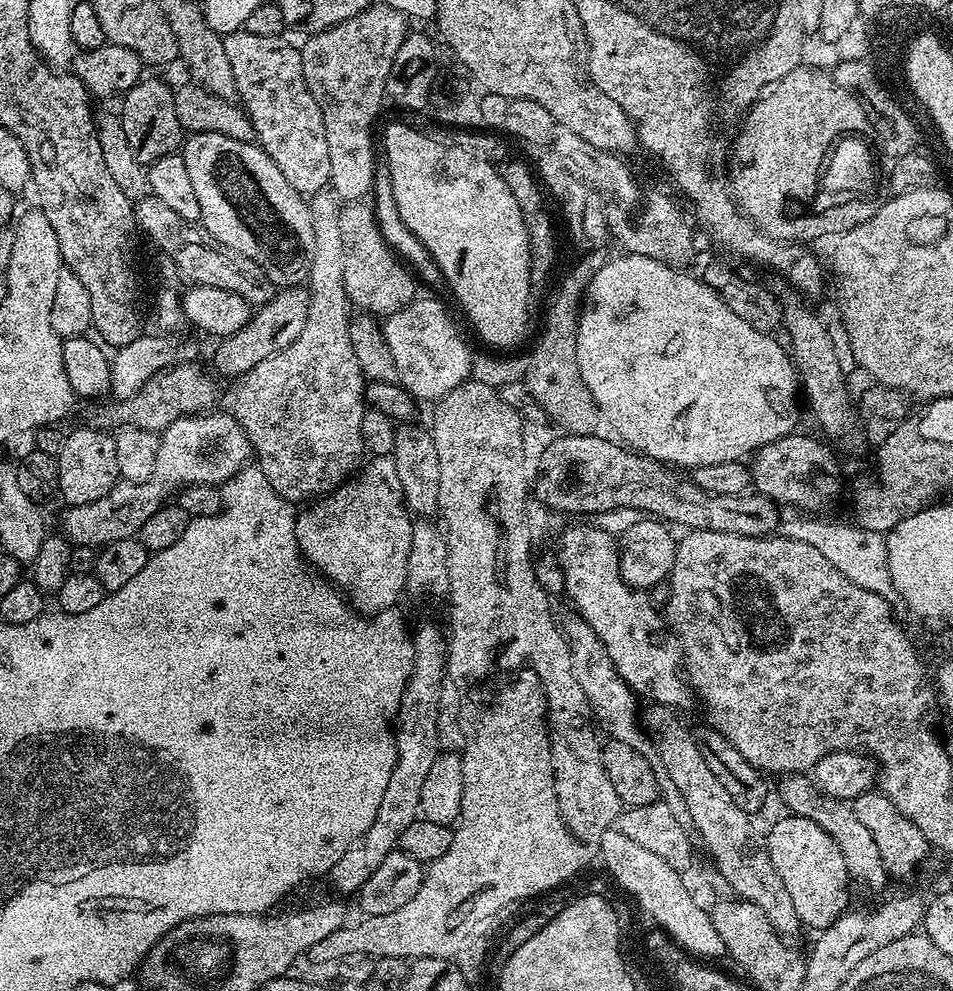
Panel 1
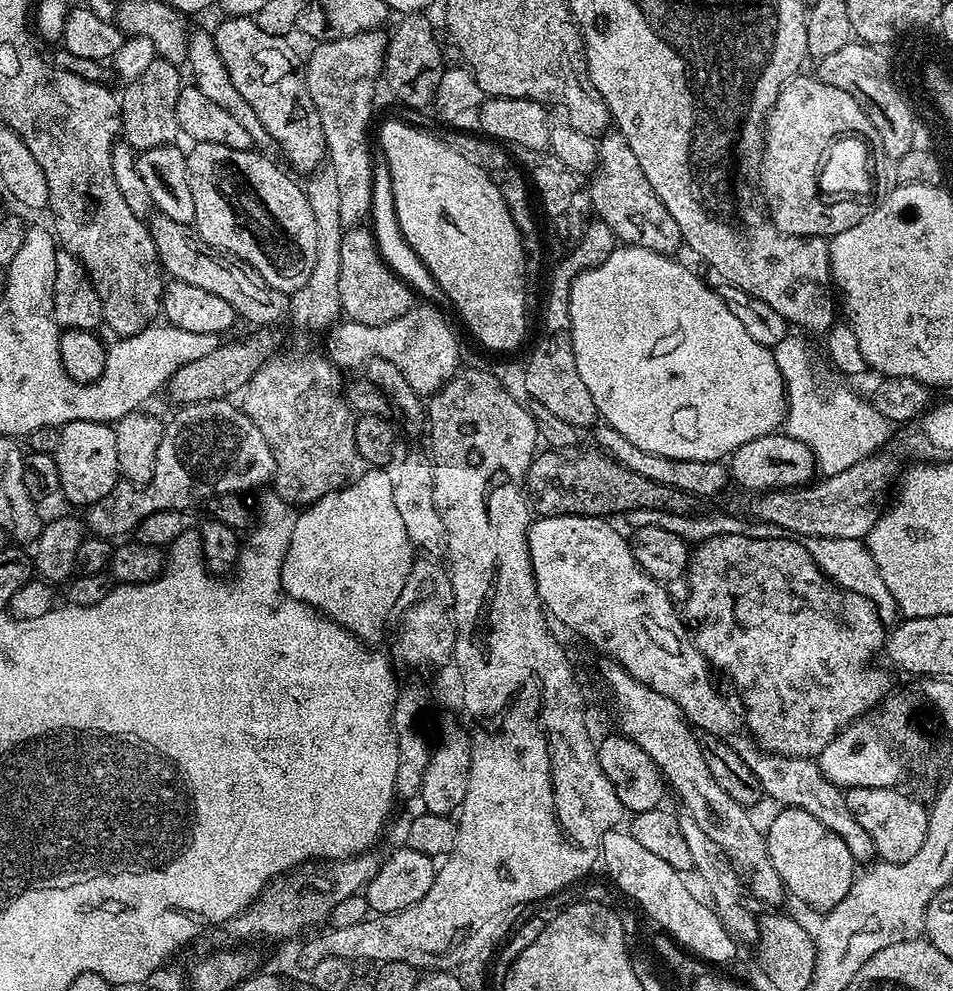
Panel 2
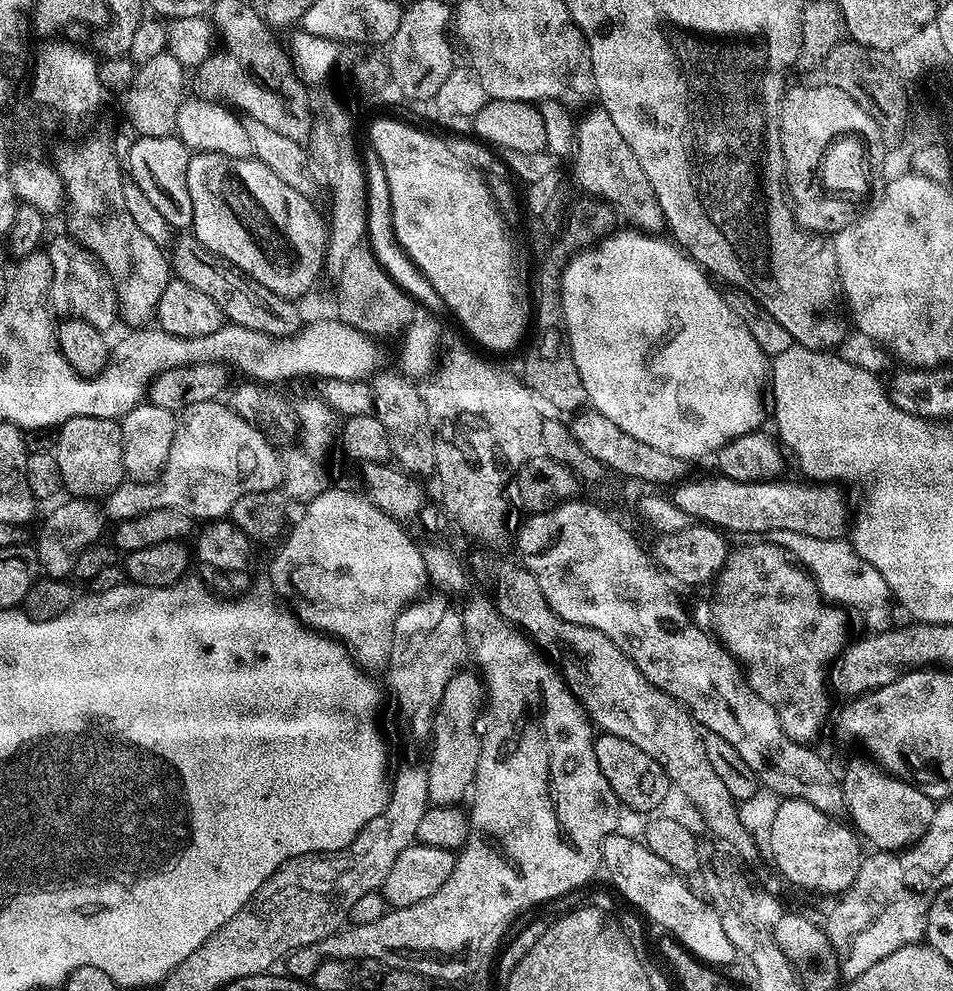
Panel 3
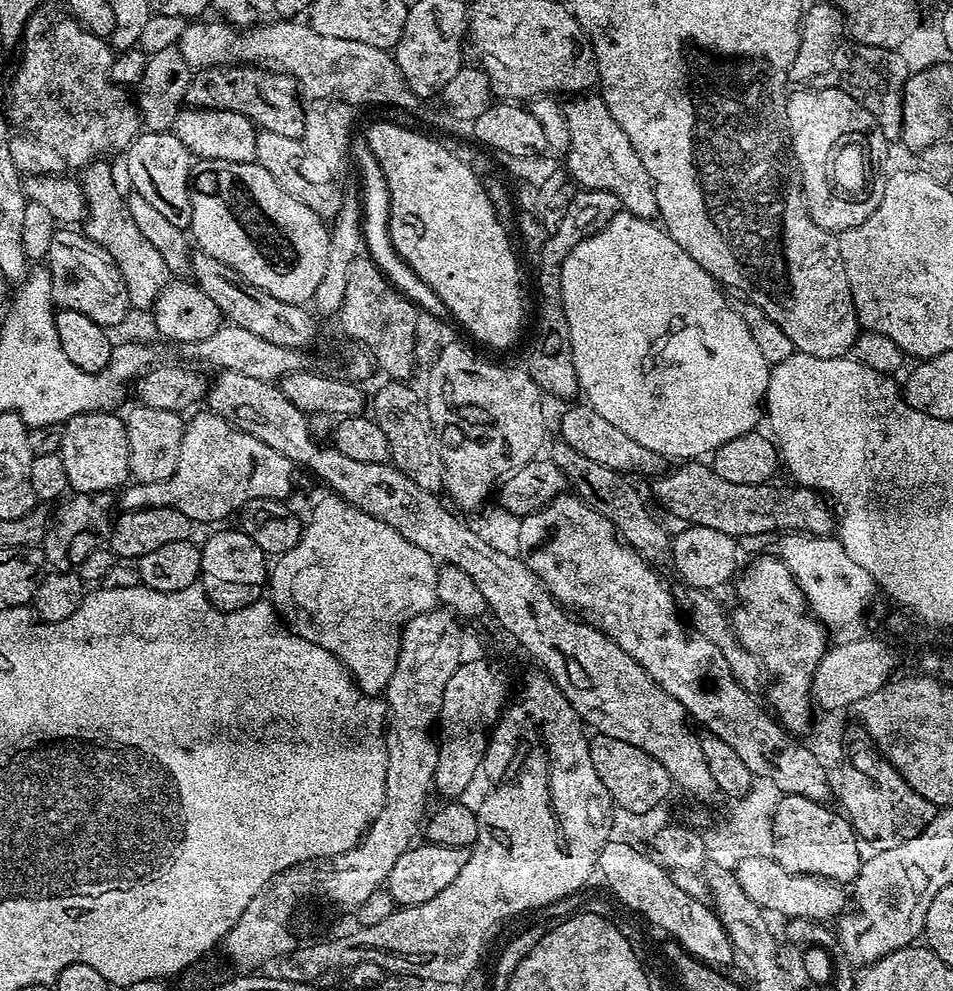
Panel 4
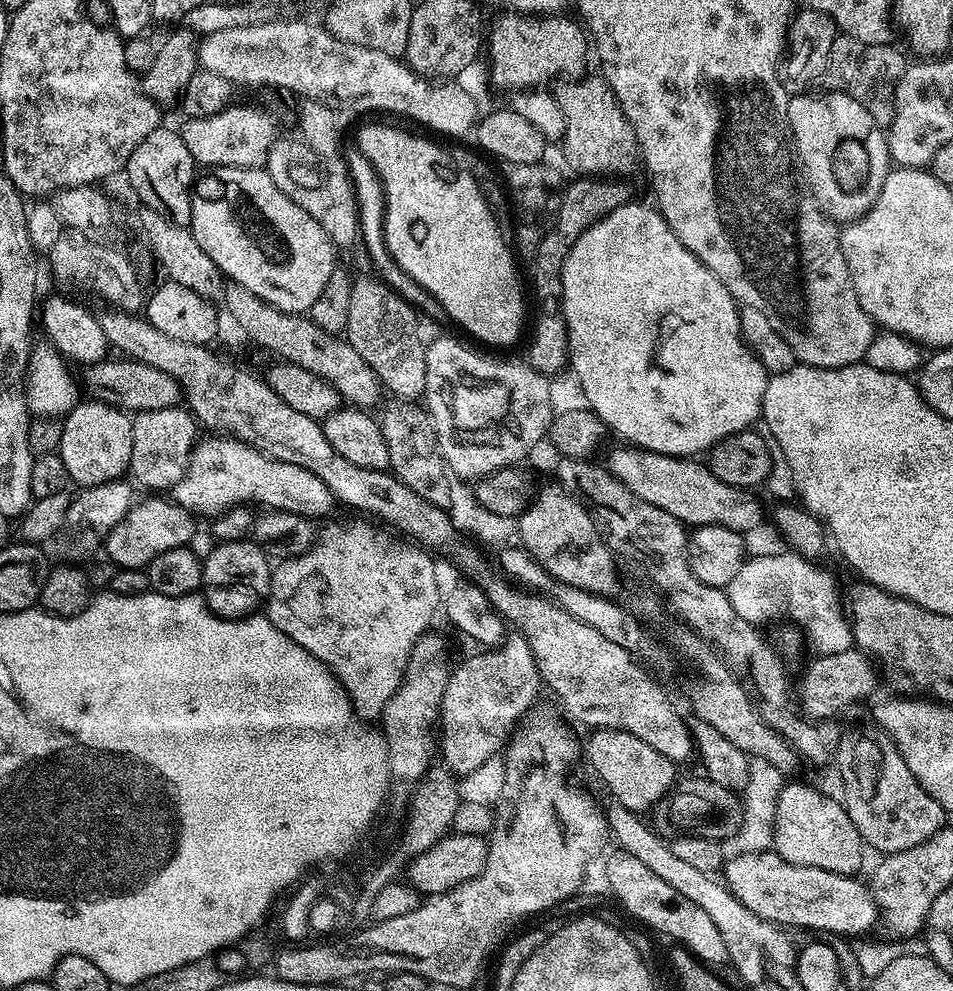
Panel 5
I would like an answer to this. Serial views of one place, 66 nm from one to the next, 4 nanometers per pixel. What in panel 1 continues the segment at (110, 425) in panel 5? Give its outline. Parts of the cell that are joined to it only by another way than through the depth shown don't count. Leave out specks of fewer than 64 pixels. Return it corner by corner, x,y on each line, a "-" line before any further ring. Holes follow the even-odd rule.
83,426
69,431
62,442
60,455
56,457
58,466
58,496
65,500
65,505
85,504
86,502
98,502
98,498
110,494
112,487
120,480
117,458
115,457
114,442
115,435
111,431
102,428

